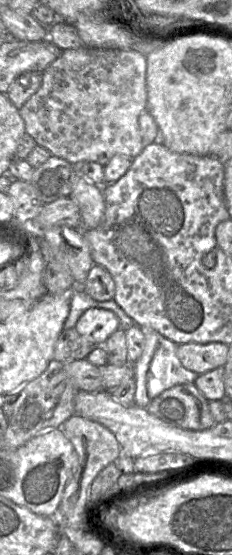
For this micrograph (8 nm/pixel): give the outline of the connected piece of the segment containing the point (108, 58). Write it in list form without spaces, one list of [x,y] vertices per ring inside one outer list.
[[[86,46],[63,50],[42,72],[39,90],[20,108],[26,133],[37,145],[71,164],[96,162],[104,166],[117,155],[134,159],[144,147],[138,118],[141,112],[147,109],[146,66],[146,56],[135,50],[98,49]]]

